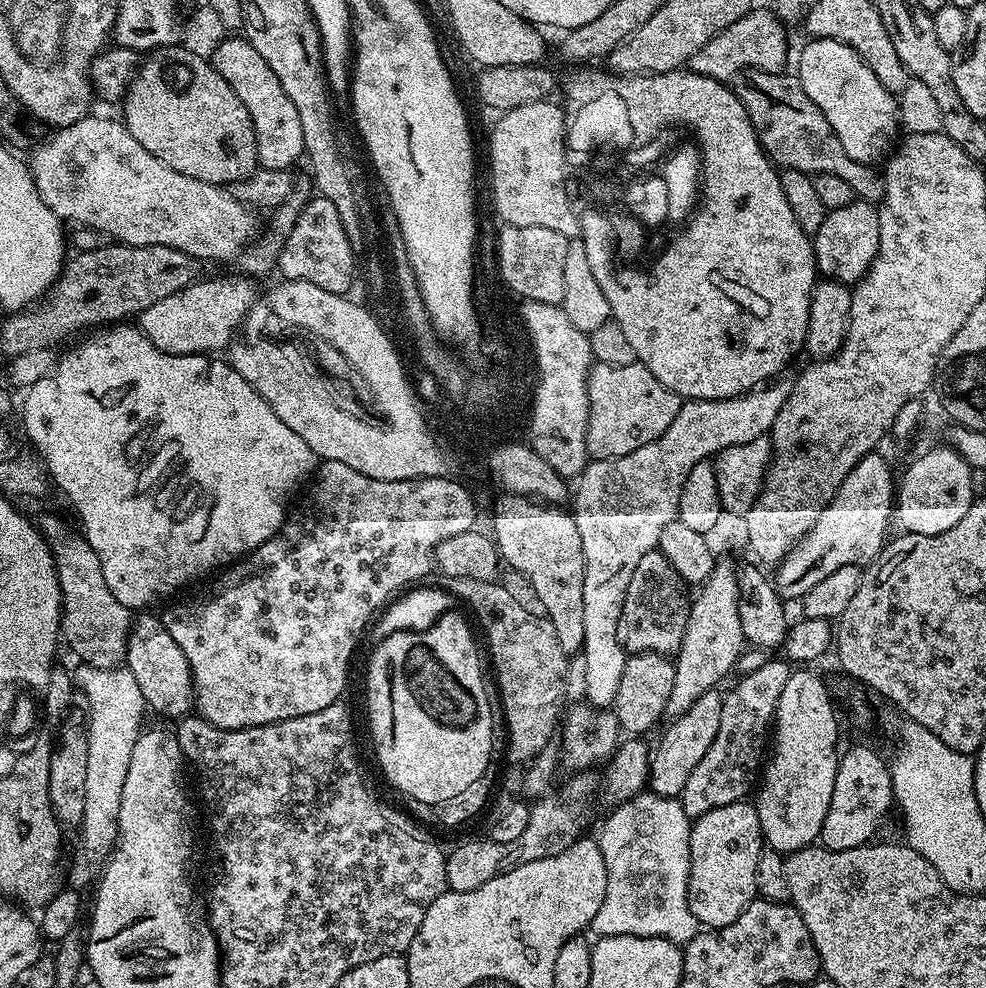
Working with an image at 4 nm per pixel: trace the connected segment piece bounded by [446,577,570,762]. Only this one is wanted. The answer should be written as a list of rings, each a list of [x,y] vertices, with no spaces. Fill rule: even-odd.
[[[460,577],[446,580],[446,589],[454,597],[465,600],[476,611],[484,632],[488,635],[488,652],[496,667],[500,683],[500,698],[506,718],[505,758],[518,762],[522,756],[530,762],[557,733],[567,705],[564,685],[567,682],[569,653],[562,650],[554,626],[539,611],[531,612],[512,596],[500,582],[479,580],[476,584],[460,584]]]

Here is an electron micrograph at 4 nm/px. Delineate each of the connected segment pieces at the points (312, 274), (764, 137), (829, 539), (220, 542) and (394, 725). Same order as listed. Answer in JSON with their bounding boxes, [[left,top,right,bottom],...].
[[278,198,353,293],[730,68,884,201],[774,451,894,601],[23,322,318,610],[368,610,494,805]]

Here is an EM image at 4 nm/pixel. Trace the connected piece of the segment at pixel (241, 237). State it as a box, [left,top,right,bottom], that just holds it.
[27,114,257,262]

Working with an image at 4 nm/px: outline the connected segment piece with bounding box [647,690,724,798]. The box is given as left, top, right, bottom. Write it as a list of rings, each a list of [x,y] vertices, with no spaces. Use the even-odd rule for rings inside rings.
[[[713,690],[702,694],[702,698],[698,698],[698,702],[690,706],[690,710],[675,717],[669,723],[672,725],[661,734],[660,745],[654,748],[650,756],[647,782],[647,787],[655,795],[679,797],[680,791],[686,786],[686,781],[690,779],[690,774],[694,774],[698,762],[702,762],[706,750],[710,750],[710,745],[718,734],[718,726],[722,722],[723,701],[723,695],[719,691]]]

